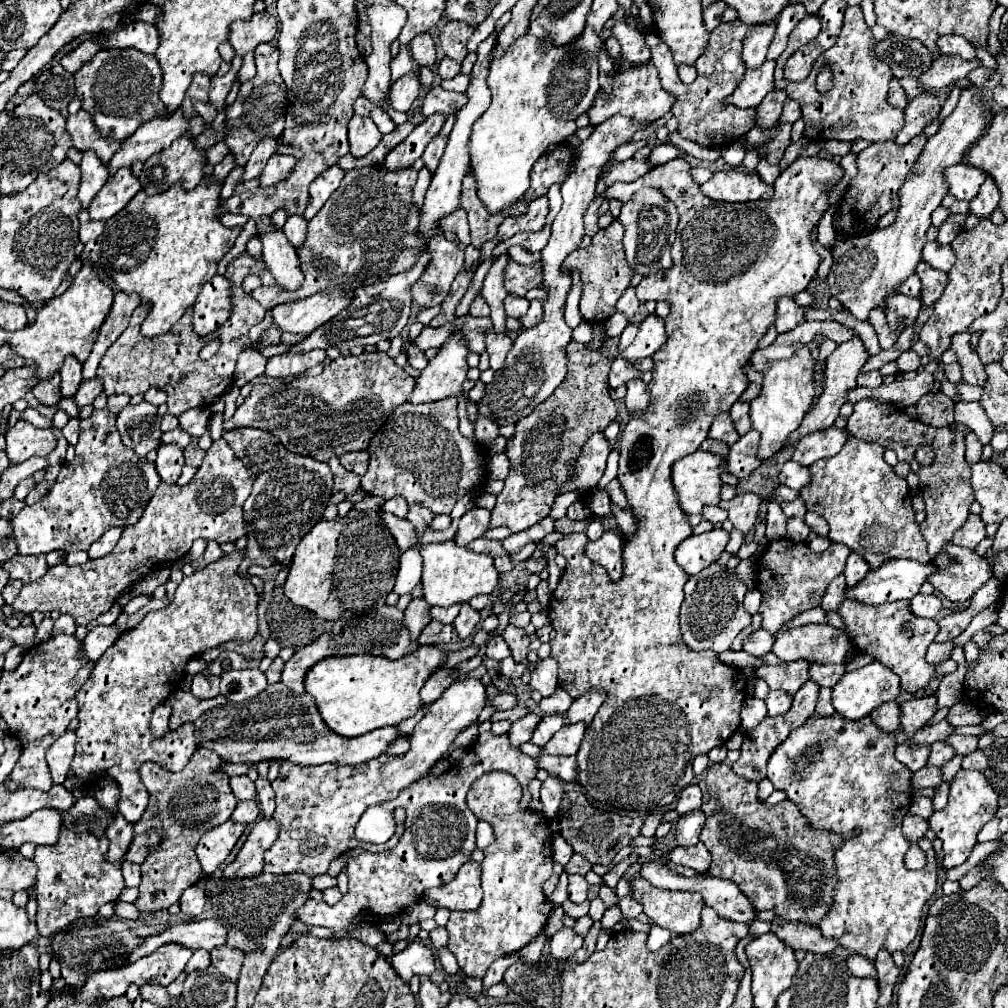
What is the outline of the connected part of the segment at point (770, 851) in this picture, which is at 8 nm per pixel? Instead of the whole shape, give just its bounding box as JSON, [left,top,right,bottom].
[697,762,841,924]

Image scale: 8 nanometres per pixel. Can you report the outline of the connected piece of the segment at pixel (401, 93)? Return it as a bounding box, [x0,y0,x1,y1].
[391,70,421,112]

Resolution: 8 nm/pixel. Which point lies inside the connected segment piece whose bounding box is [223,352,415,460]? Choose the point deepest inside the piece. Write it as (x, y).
(323, 416)

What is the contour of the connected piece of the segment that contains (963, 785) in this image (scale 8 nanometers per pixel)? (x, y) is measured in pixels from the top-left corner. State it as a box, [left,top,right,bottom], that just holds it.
[929,770,999,870]

